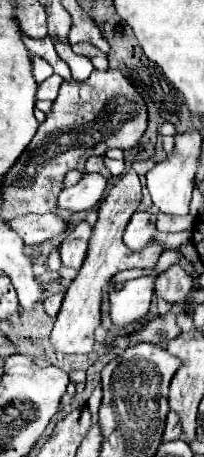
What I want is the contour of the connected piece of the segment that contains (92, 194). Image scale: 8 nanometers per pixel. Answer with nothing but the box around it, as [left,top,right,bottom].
[58,174,106,212]

